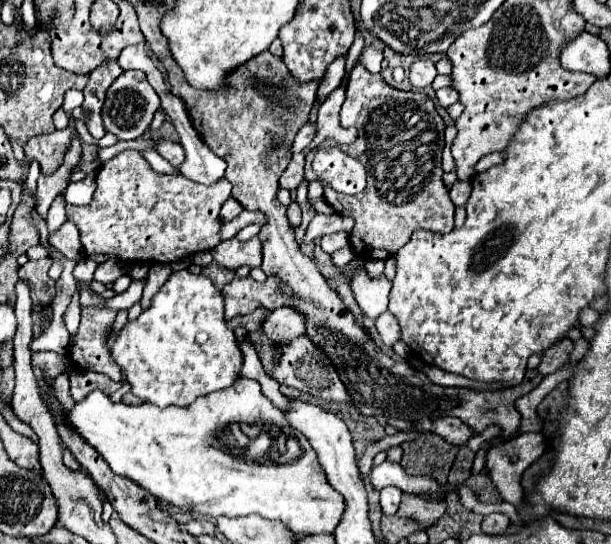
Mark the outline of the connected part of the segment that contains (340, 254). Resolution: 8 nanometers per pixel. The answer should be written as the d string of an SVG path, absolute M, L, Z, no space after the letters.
M345 246L345 248L335 250L335 252L331 254L331 260L333 260L333 264L335 264L337 268L343 268L343 266L345 266L345 264L349 264L353 258L355 258L355 254L353 254L351 246Z

